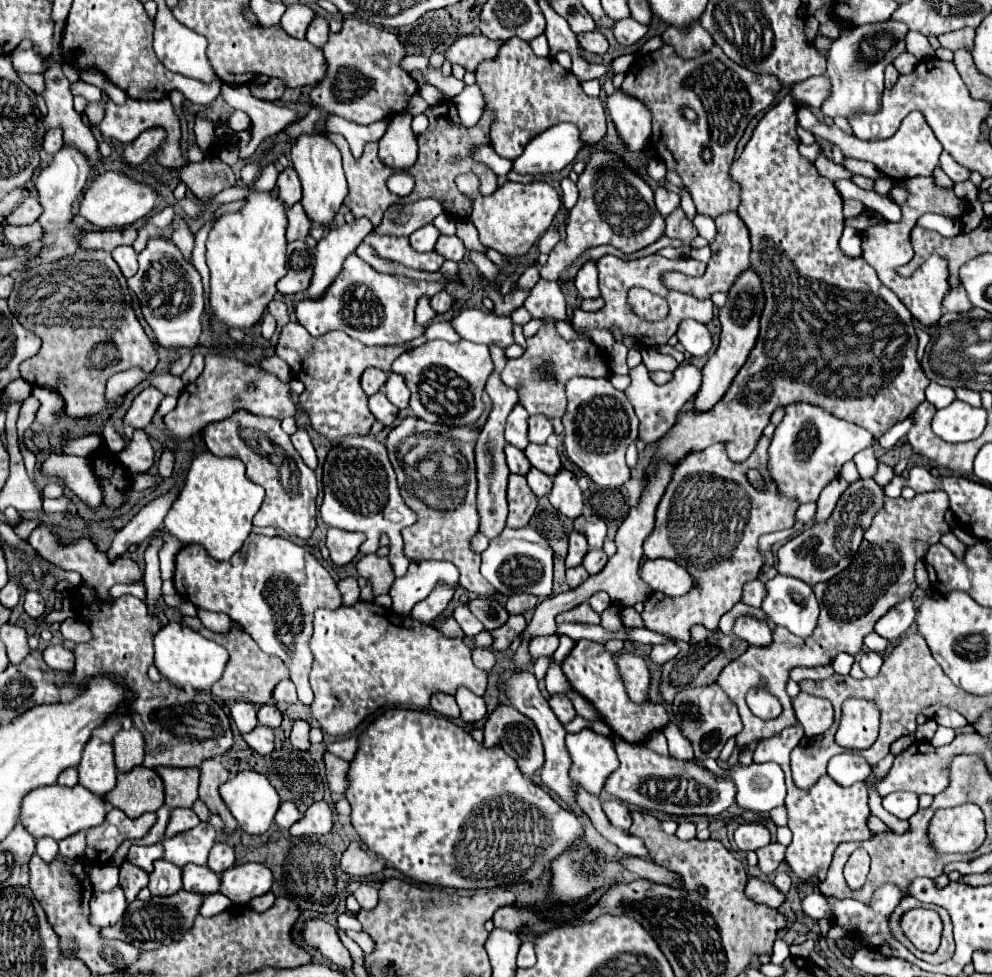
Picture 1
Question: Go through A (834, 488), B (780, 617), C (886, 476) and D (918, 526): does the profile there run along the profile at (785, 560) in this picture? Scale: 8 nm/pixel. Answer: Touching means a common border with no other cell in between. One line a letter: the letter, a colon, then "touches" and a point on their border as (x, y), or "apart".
A: touches (834, 507)
B: touches (797, 578)
C: touches (878, 482)
D: touches (858, 548)

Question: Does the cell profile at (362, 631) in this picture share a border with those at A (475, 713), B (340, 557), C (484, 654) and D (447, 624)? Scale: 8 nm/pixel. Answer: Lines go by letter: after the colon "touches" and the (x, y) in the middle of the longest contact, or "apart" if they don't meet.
A: touches (470, 690)
B: apart
C: touches (474, 663)
D: touches (446, 635)

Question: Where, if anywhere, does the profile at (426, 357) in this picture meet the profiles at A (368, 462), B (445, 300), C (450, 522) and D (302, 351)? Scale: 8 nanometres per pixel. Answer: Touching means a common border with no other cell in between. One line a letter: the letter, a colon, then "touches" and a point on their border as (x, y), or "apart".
A: apart
B: apart
C: touches (442, 423)
D: touches (397, 357)

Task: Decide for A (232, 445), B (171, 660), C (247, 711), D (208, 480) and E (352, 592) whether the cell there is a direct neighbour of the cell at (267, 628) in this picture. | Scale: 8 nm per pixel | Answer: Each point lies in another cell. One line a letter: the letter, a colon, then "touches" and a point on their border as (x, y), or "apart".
A: touches (285, 535)
B: apart
C: apart
D: touches (213, 557)
E: touches (340, 593)

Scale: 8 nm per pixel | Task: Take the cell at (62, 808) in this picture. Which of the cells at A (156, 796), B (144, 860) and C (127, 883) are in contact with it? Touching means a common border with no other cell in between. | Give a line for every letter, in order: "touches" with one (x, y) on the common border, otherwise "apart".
A: touches (106, 801)
B: apart
C: apart

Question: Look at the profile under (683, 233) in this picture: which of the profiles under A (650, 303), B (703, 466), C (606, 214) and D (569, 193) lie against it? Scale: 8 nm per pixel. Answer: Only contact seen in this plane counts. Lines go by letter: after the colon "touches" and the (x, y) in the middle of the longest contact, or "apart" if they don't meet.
A: apart
B: apart
C: touches (665, 226)
D: apart

